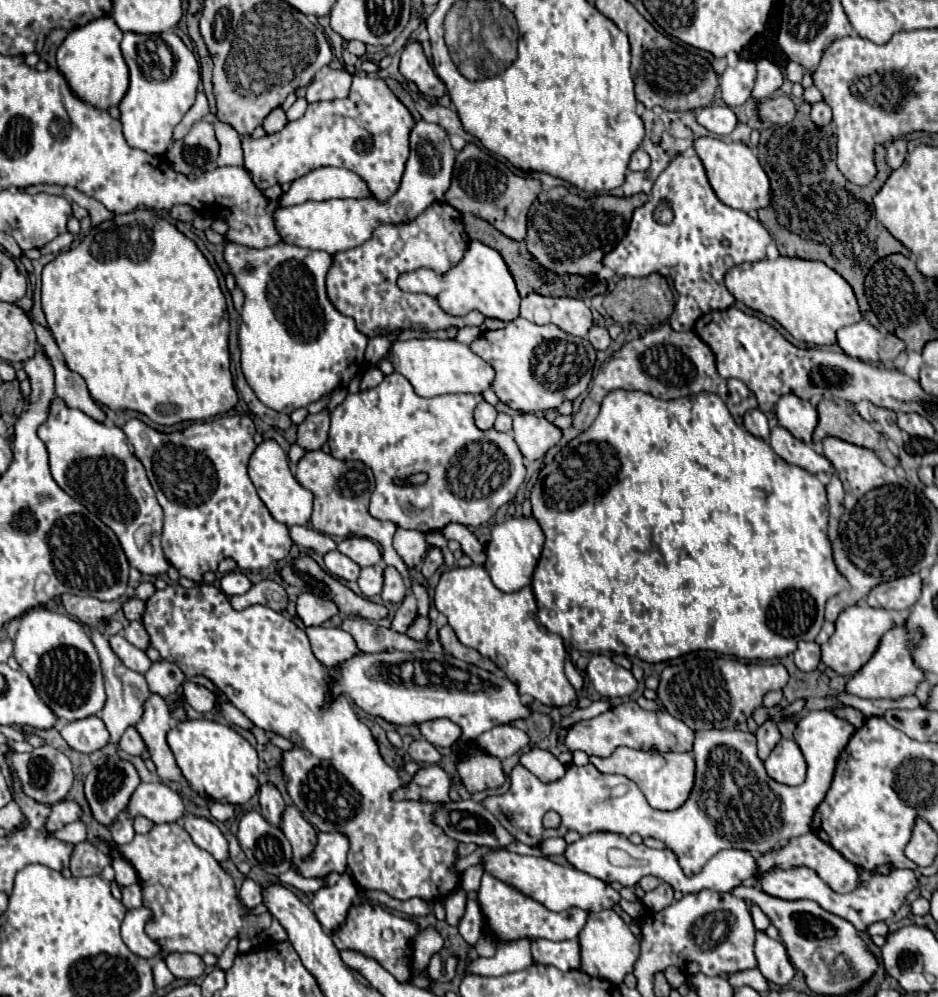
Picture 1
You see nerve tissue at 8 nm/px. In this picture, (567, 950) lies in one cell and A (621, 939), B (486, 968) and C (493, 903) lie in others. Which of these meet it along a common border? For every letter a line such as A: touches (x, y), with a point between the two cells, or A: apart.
A: touches (580, 953)
B: touches (530, 952)
C: touches (553, 940)

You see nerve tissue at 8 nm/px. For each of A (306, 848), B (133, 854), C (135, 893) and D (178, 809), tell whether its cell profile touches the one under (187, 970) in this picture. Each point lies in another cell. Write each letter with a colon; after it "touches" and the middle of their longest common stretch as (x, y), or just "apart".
A: apart
B: touches (184, 953)
C: apart
D: apart

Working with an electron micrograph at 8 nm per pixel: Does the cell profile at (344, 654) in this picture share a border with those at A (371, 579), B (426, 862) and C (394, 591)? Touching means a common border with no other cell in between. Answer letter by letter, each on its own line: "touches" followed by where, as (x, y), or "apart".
A: apart
B: touches (313, 652)
C: apart

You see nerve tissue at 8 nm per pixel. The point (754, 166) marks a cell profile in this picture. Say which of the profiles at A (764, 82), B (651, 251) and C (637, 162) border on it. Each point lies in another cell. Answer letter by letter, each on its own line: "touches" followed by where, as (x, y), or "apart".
A: apart
B: touches (713, 188)
C: apart

